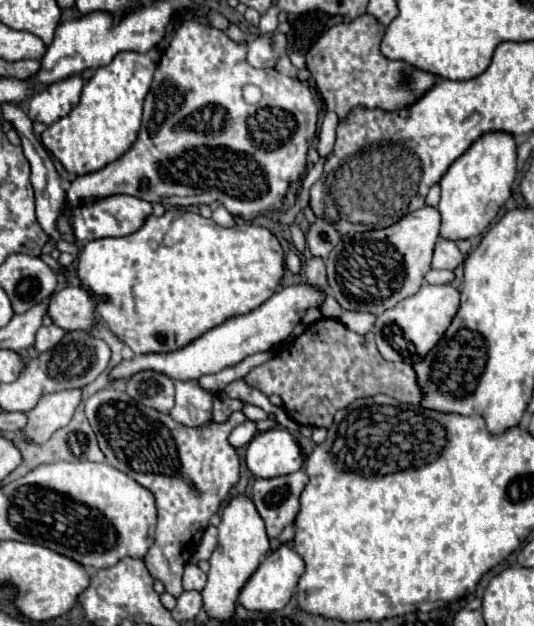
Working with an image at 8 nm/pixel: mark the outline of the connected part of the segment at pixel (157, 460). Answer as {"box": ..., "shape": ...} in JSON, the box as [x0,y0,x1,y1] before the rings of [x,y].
{"box":[86,388,248,596],"shape":[[[104,388],[98,390],[94,396],[86,400],[86,418],[96,432],[96,438],[100,442],[100,450],[104,452],[106,460],[116,466],[118,470],[126,472],[130,478],[140,482],[144,488],[154,492],[156,506],[158,506],[158,526],[156,526],[156,542],[150,546],[148,554],[144,556],[148,572],[162,580],[166,586],[166,592],[172,596],[180,596],[184,592],[182,588],[182,570],[188,558],[192,556],[194,548],[198,546],[202,532],[208,526],[210,516],[214,516],[222,502],[226,500],[232,484],[238,482],[238,454],[228,444],[228,434],[234,426],[246,422],[248,418],[242,412],[234,412],[226,422],[208,422],[208,426],[200,428],[188,428],[180,426],[176,420],[170,418],[170,414],[162,414],[154,408],[148,408],[136,400],[132,400],[126,392]]]}

